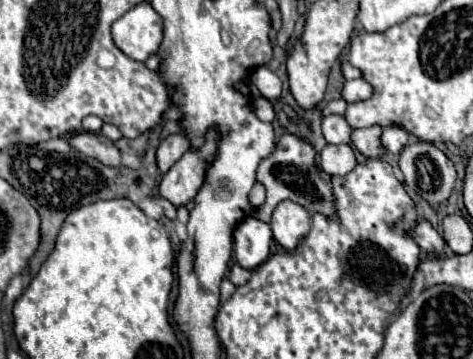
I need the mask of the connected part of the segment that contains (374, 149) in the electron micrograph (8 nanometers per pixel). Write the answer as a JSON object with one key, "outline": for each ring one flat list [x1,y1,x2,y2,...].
{"outline":[[374,125,374,127,368,127,368,129,354,129,350,139,352,139,352,145,364,157,380,157,380,155,386,153,380,145,380,133,382,133,382,127]]}

